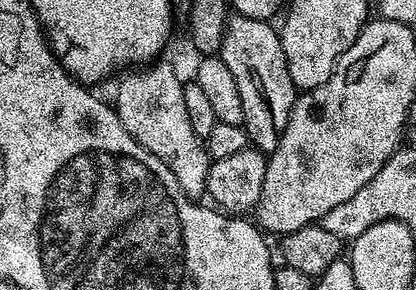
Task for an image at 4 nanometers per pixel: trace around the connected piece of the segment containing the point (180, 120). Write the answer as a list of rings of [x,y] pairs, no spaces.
[[[148,63],[125,72],[119,78],[114,108],[122,127],[130,131],[149,157],[155,157],[165,166],[168,177],[178,179],[178,187],[182,187],[186,196],[200,199],[208,187],[208,151],[202,138],[194,135],[194,127],[190,127],[190,115],[186,115],[185,82],[180,81],[170,66],[160,64]]]

